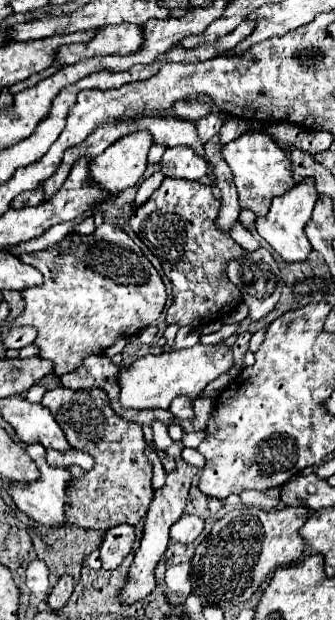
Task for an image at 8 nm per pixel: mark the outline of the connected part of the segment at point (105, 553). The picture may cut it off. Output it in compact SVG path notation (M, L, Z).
M118 525L106 531L106 539L100 545L100 559L102 569L116 569L122 565L126 555L132 551L136 533L132 525Z

